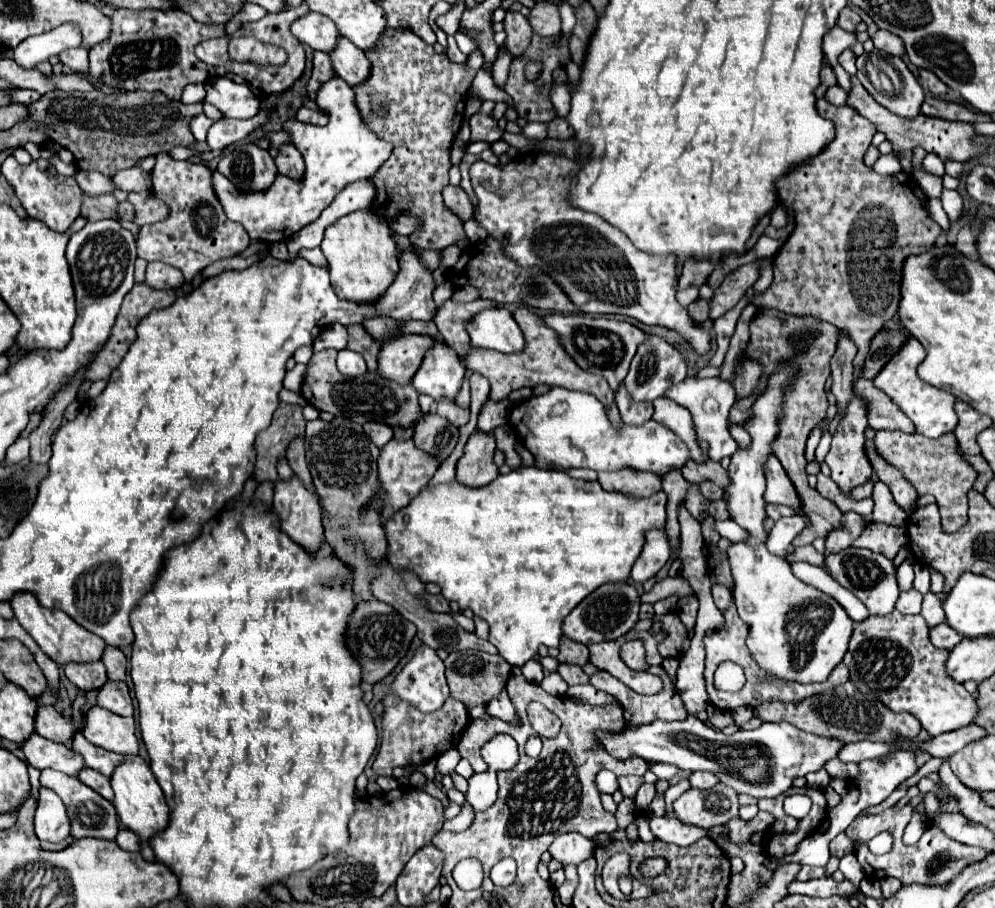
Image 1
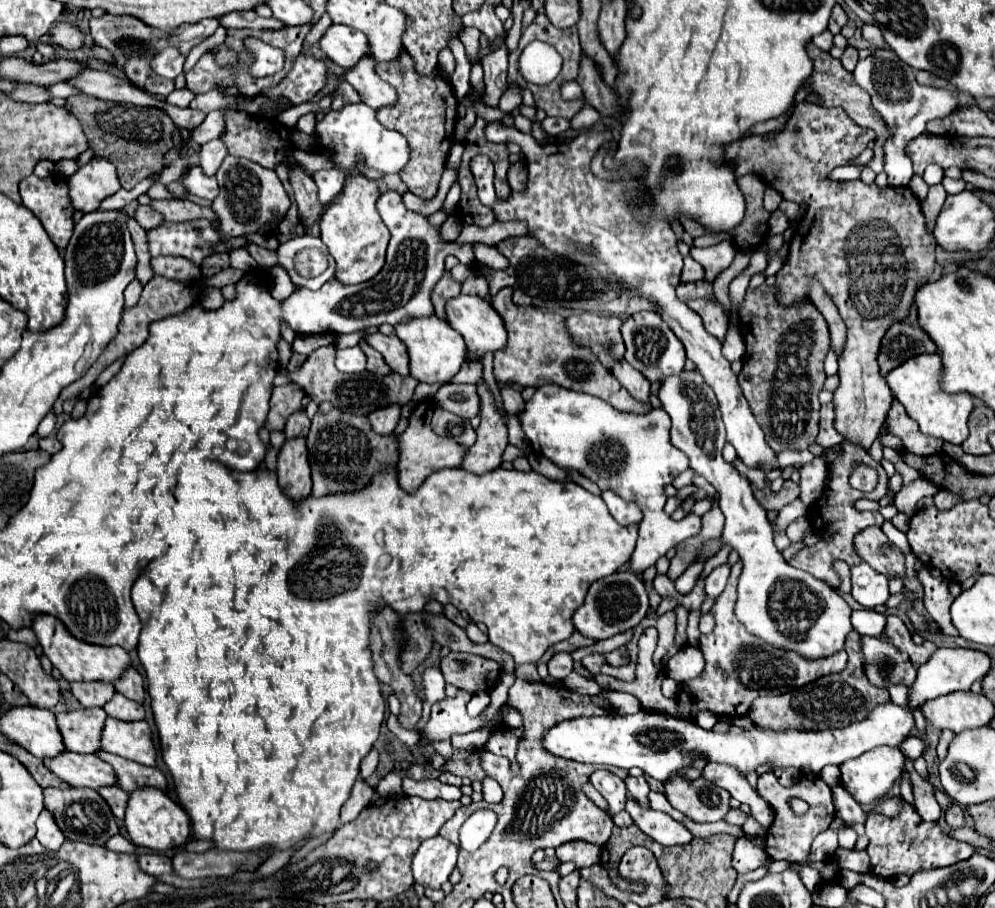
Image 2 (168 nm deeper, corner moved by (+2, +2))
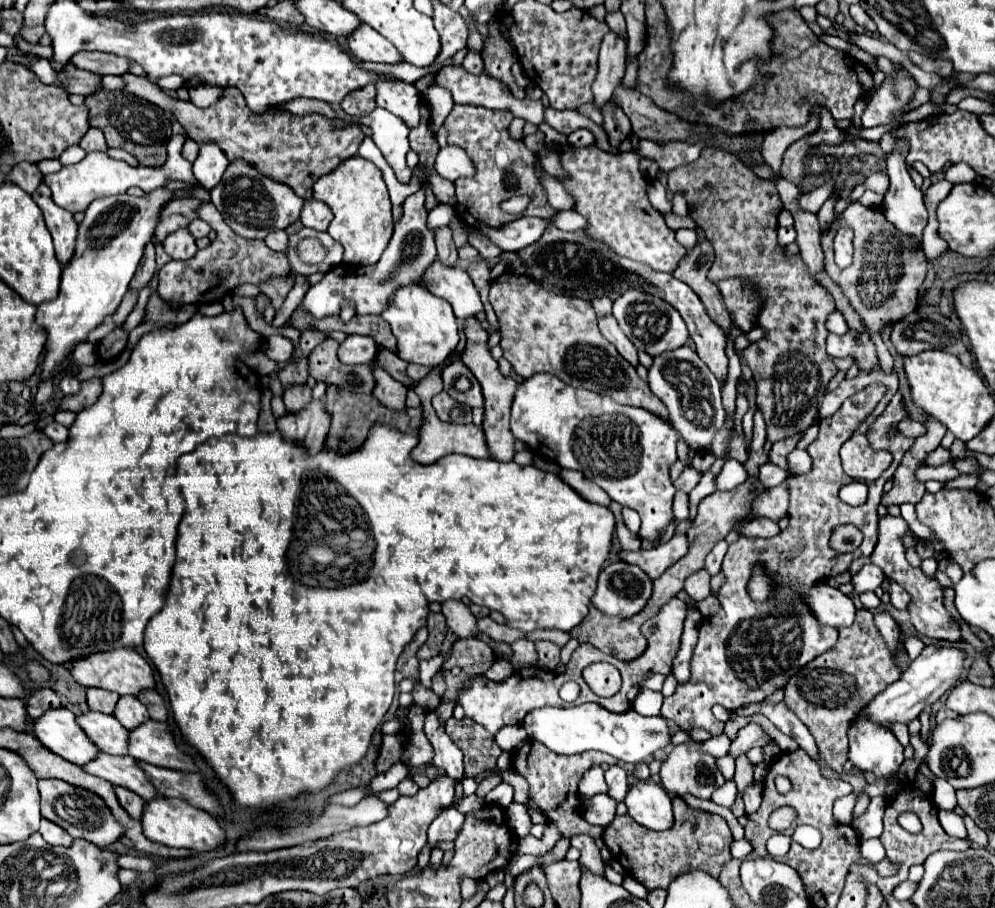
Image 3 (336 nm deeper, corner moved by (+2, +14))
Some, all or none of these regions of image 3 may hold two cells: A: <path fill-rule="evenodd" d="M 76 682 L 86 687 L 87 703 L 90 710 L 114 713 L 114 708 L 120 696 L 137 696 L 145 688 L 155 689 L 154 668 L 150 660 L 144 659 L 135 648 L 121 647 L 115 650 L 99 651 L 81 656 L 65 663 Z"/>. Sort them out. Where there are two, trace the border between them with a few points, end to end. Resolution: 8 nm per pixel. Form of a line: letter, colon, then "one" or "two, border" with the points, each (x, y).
A: two, border (86, 687), (110, 689), (120, 695)

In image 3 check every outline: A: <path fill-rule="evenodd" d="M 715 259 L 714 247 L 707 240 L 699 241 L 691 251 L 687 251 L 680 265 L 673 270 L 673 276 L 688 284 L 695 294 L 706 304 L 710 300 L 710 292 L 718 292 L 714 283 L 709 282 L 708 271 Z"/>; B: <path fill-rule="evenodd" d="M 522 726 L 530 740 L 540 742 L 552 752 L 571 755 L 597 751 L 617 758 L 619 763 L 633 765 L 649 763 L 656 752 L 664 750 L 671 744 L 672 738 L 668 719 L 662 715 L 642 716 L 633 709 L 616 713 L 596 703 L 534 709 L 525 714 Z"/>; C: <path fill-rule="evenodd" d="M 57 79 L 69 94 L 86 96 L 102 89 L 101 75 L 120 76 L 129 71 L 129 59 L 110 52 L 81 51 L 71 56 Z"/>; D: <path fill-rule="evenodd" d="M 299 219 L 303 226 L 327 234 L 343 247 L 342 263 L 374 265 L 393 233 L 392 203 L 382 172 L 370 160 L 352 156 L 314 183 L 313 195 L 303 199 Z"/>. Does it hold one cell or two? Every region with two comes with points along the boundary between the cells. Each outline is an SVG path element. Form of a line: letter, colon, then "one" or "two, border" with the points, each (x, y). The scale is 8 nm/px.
A: one
B: one
C: two, border (68, 63), (84, 69), (100, 75)
D: two, border (312, 196), (320, 199), (332, 214), (327, 230)

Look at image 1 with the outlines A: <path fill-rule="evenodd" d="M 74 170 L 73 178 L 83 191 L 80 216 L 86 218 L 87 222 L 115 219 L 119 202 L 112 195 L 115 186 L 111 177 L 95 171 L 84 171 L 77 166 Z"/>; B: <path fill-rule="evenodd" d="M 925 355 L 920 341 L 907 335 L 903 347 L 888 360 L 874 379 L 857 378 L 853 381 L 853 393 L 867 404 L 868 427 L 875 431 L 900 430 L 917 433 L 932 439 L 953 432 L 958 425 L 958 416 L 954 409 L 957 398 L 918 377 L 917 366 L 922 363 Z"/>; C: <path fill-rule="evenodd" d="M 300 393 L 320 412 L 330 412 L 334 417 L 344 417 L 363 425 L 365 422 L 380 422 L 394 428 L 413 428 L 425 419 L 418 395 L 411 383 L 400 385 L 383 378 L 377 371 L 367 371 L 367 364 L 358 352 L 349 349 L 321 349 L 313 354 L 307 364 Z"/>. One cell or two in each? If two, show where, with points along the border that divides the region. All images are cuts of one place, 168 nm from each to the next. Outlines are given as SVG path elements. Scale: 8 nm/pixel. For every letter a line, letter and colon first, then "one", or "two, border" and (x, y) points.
A: two, border (83, 193), (91, 195), (111, 193)
B: two, border (873, 379), (872, 382), (891, 399), (911, 422), (915, 432)
C: two, border (337, 351), (336, 367), (343, 374), (355, 376), (367, 372)

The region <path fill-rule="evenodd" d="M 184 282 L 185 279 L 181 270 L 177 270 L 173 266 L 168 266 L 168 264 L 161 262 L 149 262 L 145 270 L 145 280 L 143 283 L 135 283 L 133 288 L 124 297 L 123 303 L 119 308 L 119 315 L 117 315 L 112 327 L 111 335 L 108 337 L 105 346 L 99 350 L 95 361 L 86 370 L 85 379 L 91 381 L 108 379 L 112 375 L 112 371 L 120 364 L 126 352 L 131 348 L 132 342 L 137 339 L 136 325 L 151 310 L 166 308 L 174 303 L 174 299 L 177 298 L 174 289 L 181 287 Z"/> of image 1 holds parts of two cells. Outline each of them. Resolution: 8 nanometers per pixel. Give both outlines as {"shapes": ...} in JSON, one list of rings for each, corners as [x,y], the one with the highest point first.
{"shapes":[[[[149,262],[145,270],[145,280],[143,283],[154,289],[176,289],[185,282],[181,270],[163,264],[161,262]]],[[[135,283],[133,288],[124,297],[123,303],[119,308],[119,315],[117,315],[112,327],[111,335],[108,337],[105,346],[99,350],[95,361],[86,370],[85,379],[91,381],[108,379],[112,375],[112,371],[120,364],[126,352],[131,348],[132,342],[137,339],[136,325],[139,324],[140,320],[143,320],[144,316],[149,314],[151,310],[170,306],[176,298],[174,289],[154,289],[146,285],[146,283]]]]}

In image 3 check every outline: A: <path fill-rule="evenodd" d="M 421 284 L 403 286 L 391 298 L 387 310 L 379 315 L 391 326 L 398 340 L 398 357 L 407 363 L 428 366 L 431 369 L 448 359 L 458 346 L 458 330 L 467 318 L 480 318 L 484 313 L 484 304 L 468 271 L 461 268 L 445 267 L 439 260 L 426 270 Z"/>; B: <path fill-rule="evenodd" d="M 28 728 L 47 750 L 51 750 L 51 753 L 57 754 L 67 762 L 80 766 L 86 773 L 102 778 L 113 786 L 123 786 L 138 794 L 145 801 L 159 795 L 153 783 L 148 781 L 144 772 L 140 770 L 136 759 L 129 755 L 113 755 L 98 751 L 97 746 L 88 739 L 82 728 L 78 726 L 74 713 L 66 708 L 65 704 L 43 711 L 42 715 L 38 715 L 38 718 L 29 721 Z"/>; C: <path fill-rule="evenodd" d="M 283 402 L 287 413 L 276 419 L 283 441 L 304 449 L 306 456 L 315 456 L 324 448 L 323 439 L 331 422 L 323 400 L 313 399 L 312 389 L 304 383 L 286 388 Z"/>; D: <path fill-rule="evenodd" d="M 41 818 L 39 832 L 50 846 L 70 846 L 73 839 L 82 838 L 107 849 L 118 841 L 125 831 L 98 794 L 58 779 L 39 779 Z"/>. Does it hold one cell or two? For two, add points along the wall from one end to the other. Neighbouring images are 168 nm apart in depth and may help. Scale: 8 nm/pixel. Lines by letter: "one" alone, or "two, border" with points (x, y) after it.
A: two, border (426, 287), (449, 304), (454, 317), (460, 323)
B: two, border (99, 751), (93, 758), (80, 766)
C: two, border (313, 399), (302, 409), (287, 413)
D: two, border (42, 817), (57, 823), (72, 839)

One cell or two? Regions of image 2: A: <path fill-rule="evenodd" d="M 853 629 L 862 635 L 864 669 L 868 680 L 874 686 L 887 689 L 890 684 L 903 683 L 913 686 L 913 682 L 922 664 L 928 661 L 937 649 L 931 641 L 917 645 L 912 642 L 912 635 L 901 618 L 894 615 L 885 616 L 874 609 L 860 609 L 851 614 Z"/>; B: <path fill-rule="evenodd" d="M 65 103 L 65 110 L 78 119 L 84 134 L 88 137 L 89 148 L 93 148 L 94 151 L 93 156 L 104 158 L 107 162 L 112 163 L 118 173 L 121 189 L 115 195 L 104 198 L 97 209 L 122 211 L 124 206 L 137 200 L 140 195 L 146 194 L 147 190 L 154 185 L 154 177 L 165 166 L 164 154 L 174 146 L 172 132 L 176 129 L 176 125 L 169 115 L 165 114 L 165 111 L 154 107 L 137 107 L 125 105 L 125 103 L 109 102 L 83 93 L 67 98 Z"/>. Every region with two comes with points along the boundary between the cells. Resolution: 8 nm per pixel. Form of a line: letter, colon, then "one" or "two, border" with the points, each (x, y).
A: two, border (887, 616), (885, 625), (886, 639), (862, 635)
B: two, border (153, 178), (148, 176), (141, 179), (128, 190), (121, 187)

